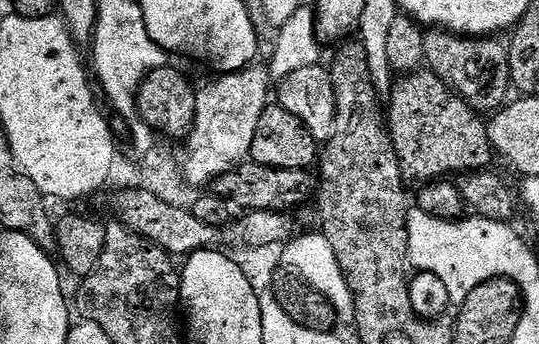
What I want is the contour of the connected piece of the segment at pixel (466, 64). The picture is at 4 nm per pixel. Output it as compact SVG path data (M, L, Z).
M440 27L426 32L425 59L428 68L436 73L458 97L482 115L492 115L510 100L509 45L496 45L493 39L470 39Z

